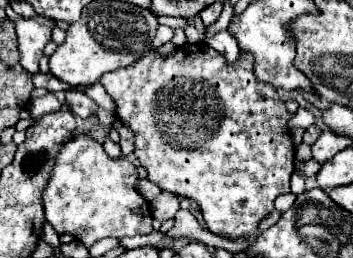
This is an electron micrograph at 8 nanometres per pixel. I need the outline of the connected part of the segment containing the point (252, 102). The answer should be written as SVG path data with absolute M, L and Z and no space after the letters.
M186 43L174 55L170 55L166 59L158 57L154 51L150 51L148 55L144 55L144 59L138 59L136 63L132 63L132 67L124 67L124 71L110 71L110 73L102 75L100 83L104 85L108 95L118 105L116 115L136 133L136 151L134 153L140 159L140 165L148 171L148 179L164 191L172 191L180 197L188 197L188 199L196 201L200 205L200 211L202 211L208 231L212 231L214 235L220 235L230 241L248 237L252 231L258 229L260 219L274 211L274 199L278 195L290 191L290 177L294 173L294 145L292 145L292 137L290 137L286 123L292 117L292 113L286 111L284 101L278 97L274 87L256 83L256 77L252 75L252 55L242 53L242 57L232 67L228 67L224 63L224 57L218 51L214 51L212 47L208 47L206 43Z

